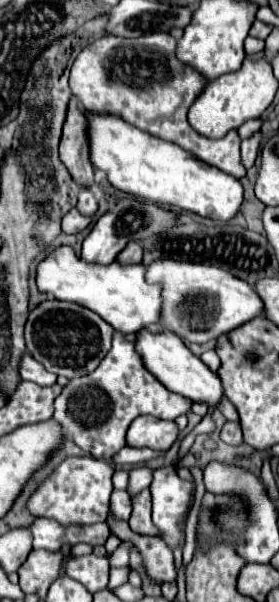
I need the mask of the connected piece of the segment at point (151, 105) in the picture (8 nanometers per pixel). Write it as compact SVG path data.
M152 32L136 40L122 40L116 36L98 38L80 52L72 66L72 94L92 114L120 116L128 124L152 136L178 144L206 164L216 166L234 178L242 178L246 170L240 164L240 138L236 130L228 132L220 140L210 140L190 128L186 114L190 104L202 92L204 80L176 58L174 48L176 40L172 40L168 32Z

